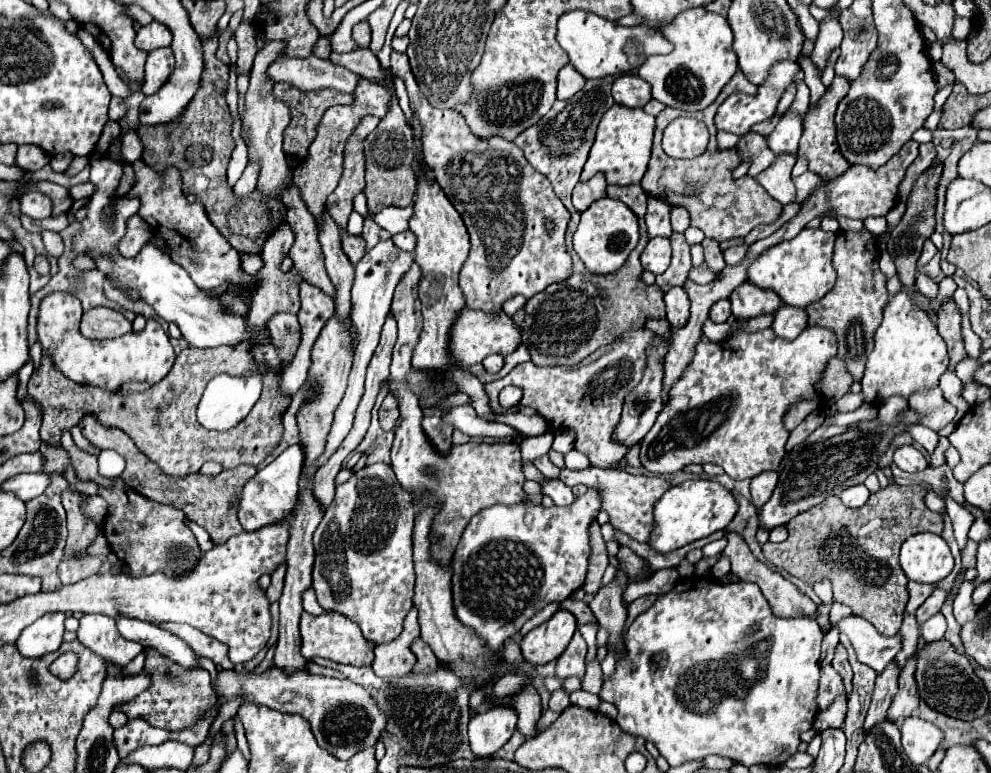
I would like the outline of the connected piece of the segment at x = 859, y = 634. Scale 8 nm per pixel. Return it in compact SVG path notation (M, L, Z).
M848 616L832 626L848 634L858 660L878 674L884 672L884 668L894 660L900 650L900 636L882 636L870 622L860 616Z

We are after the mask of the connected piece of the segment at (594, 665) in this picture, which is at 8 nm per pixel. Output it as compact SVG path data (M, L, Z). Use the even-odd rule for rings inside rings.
M597 659L586 663L586 674L582 681L582 689L593 694L599 694L602 687L602 670Z

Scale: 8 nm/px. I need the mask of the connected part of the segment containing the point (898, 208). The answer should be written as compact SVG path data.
M903 202L896 203L896 205L885 216L885 219L889 227L895 227L895 225L897 225L900 222L900 220L902 219L902 216L904 215L905 210L906 210L905 203Z

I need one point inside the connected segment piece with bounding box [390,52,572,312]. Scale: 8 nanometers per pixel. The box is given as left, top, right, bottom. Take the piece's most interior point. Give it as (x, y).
(503, 201)

